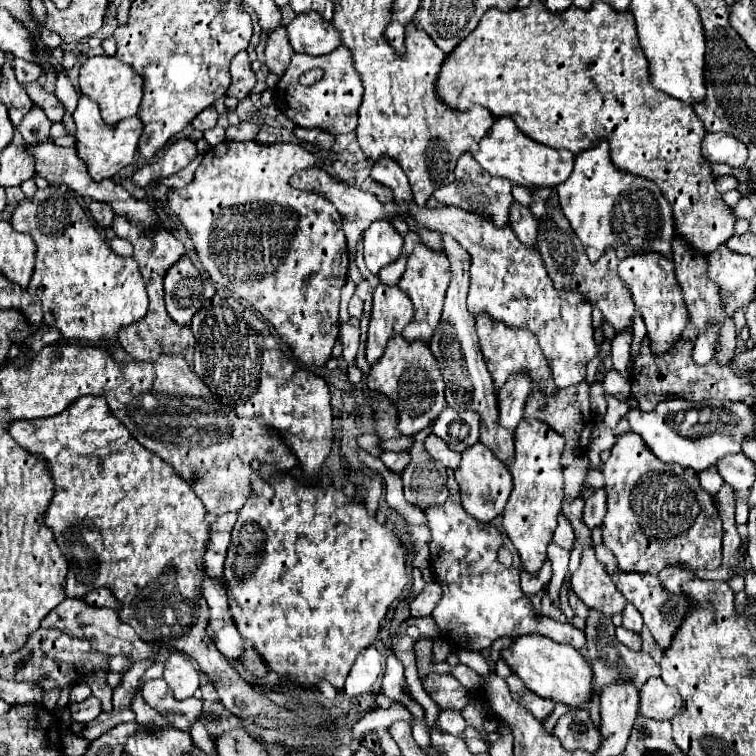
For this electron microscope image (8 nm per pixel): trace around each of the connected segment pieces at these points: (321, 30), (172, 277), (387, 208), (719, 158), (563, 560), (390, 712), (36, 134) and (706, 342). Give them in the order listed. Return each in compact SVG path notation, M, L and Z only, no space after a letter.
M315 11L297 15L285 29L295 53L319 57L331 53L341 45L339 33L333 29L333 25L325 23L319 15L315 15Z
M183 255L165 275L165 305L171 319L189 325L203 301L207 281L199 275L187 255Z
M311 167L307 171L299 171L295 175L291 175L289 179L289 185L295 187L295 189L301 189L301 191L319 191L321 195L325 195L341 213L343 217L343 231L347 235L347 245L351 247L353 254L356 252L357 239L363 235L363 231L377 219L393 219L393 217L403 217L403 213L399 211L397 203L391 201L387 205L379 203L379 199L359 187L351 187L351 185L345 185L343 181L337 181L333 179L329 173L325 173L323 169L319 167Z
M707 133L701 143L701 153L711 163L741 167L747 159L747 147L727 133Z
M551 541L547 547L547 557L552 563L553 570L553 577L551 577L551 583L547 587L547 593L549 593L549 599L555 603L555 607L561 609L559 593L561 593L561 585L563 585L569 571L570 552Z
M394 703L387 709L378 708L352 726L353 739L361 738L362 734L370 730L375 730L380 739L385 734L386 728L400 720L411 723L411 715L403 705Z
M33 107L23 117L23 121L17 129L21 131L25 143L29 143L29 145L51 141L51 121L47 119L47 115L39 107Z
M709 327L707 333L703 333L701 337L697 337L695 347L693 347L693 361L695 365L705 365L713 359L713 351L715 351L715 329Z

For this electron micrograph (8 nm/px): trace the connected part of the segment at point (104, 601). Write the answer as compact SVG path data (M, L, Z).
M107 589L91 591L91 593L85 597L85 601L91 603L91 605L95 605L95 607L111 607L111 609L115 609L115 611L121 607L121 605L117 603L117 599L113 599L111 591L107 591Z

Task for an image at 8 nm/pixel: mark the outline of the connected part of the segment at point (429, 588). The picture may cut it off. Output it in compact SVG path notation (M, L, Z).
M437 581L427 583L423 587L423 591L411 603L411 617L431 615L433 607L439 603L439 599L441 599L441 587L439 587L439 583Z

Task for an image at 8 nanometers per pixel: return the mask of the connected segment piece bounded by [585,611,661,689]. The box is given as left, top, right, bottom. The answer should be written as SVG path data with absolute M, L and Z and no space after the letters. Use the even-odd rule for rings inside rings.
M589 611L585 637L587 637L587 661L591 663L593 679L595 679L595 685L599 689L603 689L611 683L617 683L617 681L631 681L631 683L635 683L635 687L641 689L641 685L649 677L659 677L661 675L661 669L653 661L651 655L647 655L643 651L631 651L629 647L625 647L623 643L617 641L611 617L601 615L599 611Z

